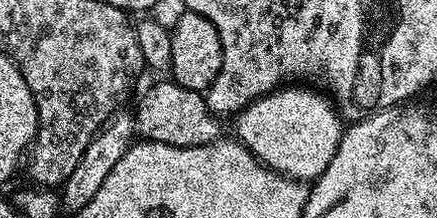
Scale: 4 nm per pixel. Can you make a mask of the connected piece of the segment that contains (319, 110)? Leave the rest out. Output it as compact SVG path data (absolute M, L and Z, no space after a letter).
M285 85L254 100L235 116L234 123L235 138L257 161L280 175L301 181L314 181L330 165L345 129L331 98L308 85Z

